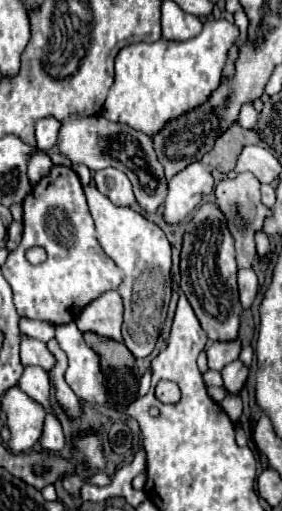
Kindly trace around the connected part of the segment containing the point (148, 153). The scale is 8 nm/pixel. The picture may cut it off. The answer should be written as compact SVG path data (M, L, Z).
M69 117L61 123L59 151L61 155L69 157L71 163L83 163L91 171L99 171L105 167L121 169L133 183L133 193L139 207L147 213L155 213L157 207L165 201L167 177L149 135L143 135L127 125L107 121L105 117Z

